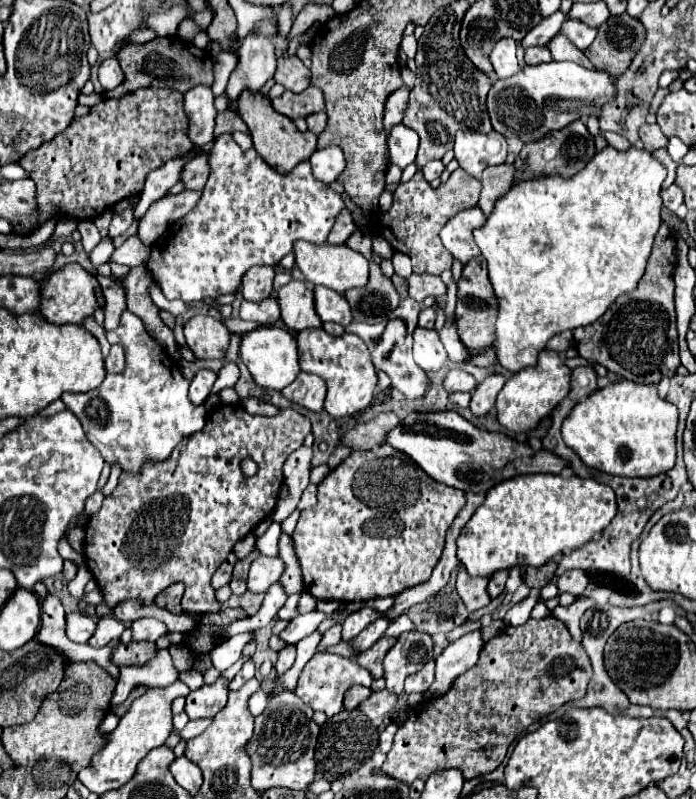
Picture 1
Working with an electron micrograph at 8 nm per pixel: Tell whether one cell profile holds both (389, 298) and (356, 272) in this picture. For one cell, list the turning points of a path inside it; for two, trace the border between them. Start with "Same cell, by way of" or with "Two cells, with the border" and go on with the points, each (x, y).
Two cells, with the border (344, 295), (349, 289), (361, 288), (367, 285), (367, 283), (369, 282), (370, 275), (370, 267), (368, 261)

